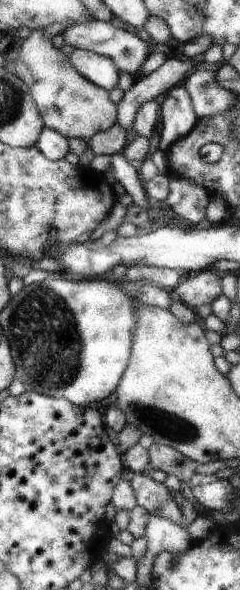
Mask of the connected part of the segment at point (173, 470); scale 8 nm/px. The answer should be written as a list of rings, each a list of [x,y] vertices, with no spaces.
[[[157,443],[149,448],[150,467],[164,471],[176,481],[186,483],[194,477],[198,463],[185,458],[178,450]]]

